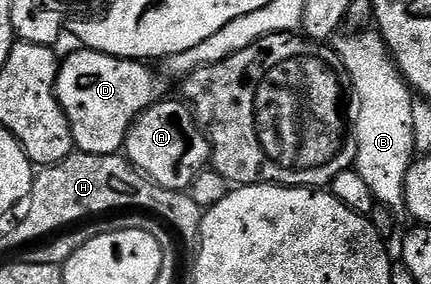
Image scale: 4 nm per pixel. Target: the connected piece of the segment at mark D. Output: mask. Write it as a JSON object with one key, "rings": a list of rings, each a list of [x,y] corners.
{"rings":[[[86,47],[62,58],[55,93],[69,119],[78,152],[109,155],[118,154],[124,148],[127,132],[135,118],[155,104],[160,96],[156,74],[151,74],[143,65],[146,64],[139,59],[110,57]]]}

